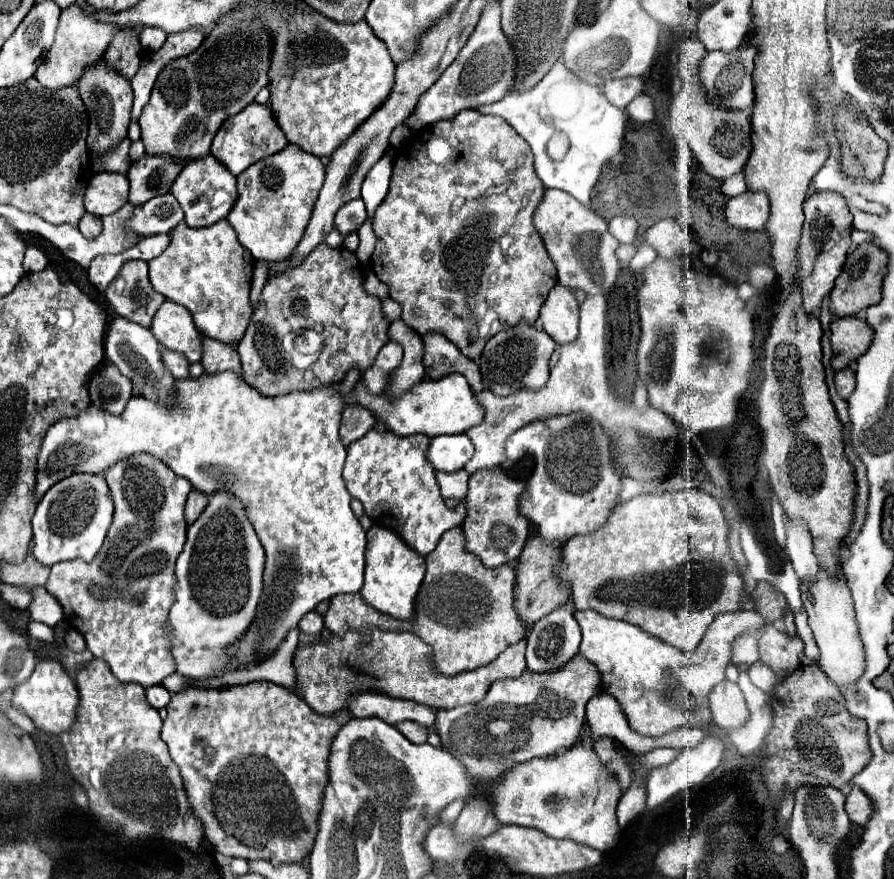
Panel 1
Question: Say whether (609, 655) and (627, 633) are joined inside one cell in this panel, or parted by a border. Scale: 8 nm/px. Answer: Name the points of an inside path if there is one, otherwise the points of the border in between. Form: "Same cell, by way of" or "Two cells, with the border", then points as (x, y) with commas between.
Same cell, by way of (619, 643)

